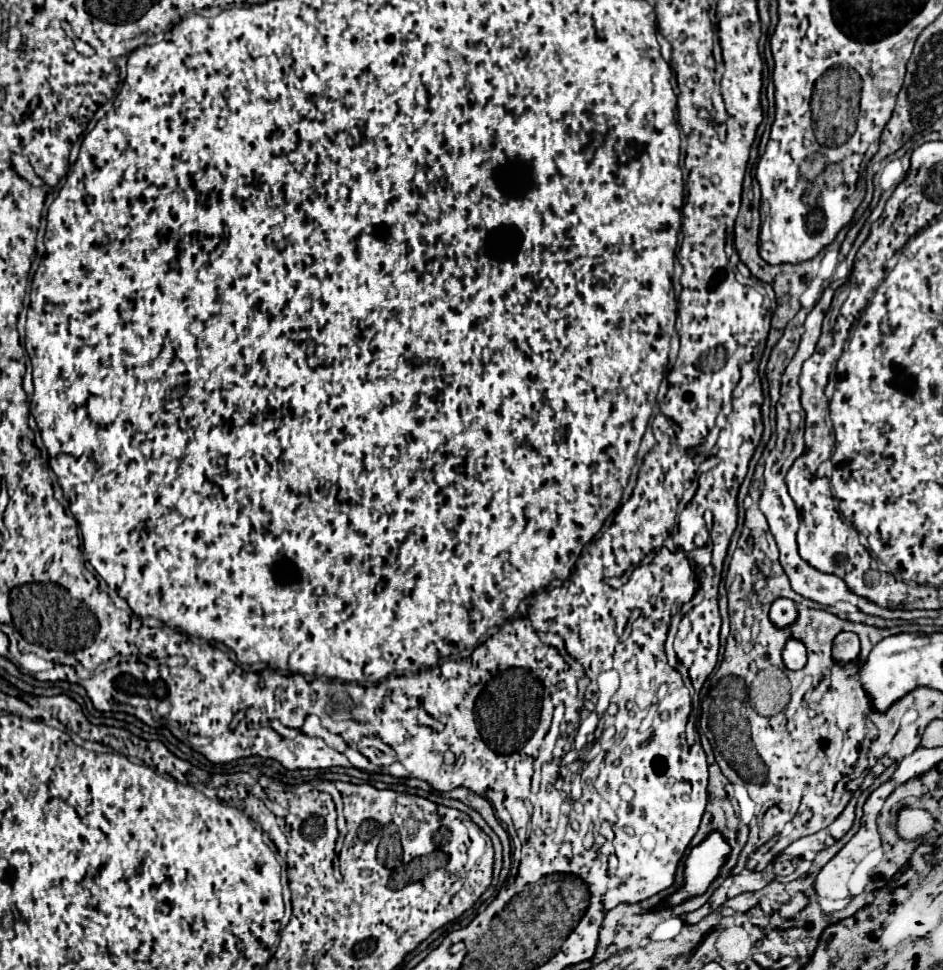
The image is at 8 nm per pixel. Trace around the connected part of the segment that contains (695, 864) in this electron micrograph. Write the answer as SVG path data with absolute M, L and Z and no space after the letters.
M711 831L707 839L693 847L687 855L683 885L653 909L674 907L691 897L703 895L715 881L715 877L721 873L721 867L727 863L729 855L731 845L727 843L727 839L719 831Z

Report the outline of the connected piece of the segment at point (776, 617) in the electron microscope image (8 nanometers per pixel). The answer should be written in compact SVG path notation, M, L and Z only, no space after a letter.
M777 599L773 605L771 605L771 621L777 625L777 627L785 627L785 625L791 625L793 619L795 619L795 611L793 611L795 603L791 599Z

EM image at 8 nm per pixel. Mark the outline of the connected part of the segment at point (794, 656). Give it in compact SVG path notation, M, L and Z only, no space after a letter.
M795 637L787 639L785 649L783 649L783 663L787 669L797 671L803 669L807 663L807 652L804 644Z

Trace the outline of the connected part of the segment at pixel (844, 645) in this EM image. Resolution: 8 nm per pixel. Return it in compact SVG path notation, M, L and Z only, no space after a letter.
M843 631L839 633L832 647L833 659L842 665L854 663L860 654L860 641L855 633Z

